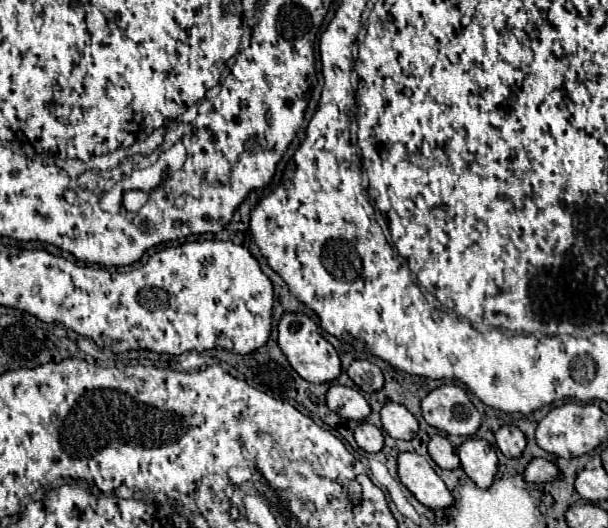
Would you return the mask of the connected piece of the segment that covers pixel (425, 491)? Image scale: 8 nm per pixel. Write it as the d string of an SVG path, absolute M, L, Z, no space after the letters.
M399 453L397 473L401 483L415 495L419 503L429 509L443 509L453 503L451 493L447 491L441 477L431 469L425 457L417 453Z

